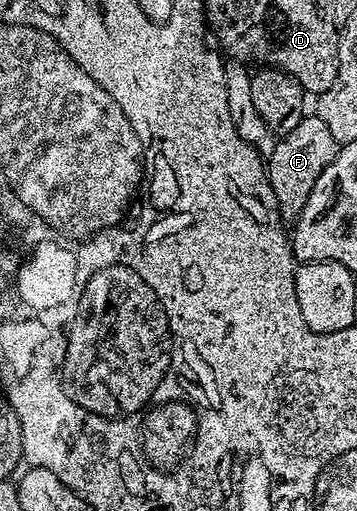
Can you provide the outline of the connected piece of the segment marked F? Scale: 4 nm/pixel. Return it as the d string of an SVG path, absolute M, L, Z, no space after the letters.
M305 115L293 131L282 134L276 140L273 151L265 161L267 178L273 187L273 195L279 204L280 214L284 218L294 219L305 207L305 199L309 191L313 191L313 183L321 179L321 171L333 163L339 154L340 141L333 139L329 127L317 115Z

